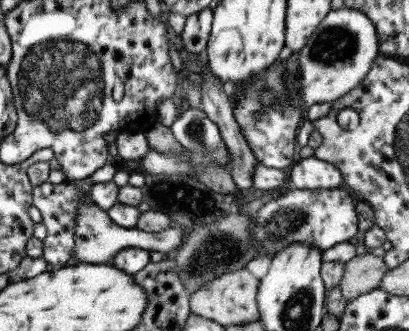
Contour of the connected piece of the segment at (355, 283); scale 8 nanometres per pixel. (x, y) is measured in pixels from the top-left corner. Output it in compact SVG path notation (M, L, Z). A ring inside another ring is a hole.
M363 254L345 263L344 276L338 288L342 295L350 301L359 295L378 289L383 276L388 272L383 257Z

